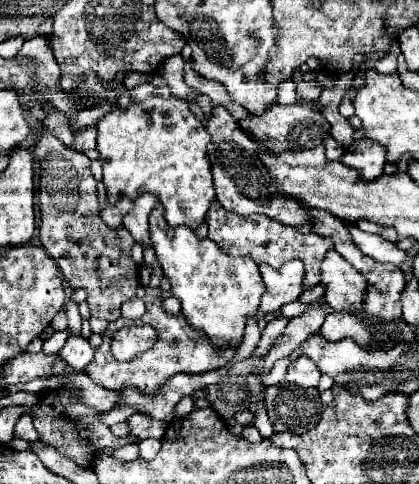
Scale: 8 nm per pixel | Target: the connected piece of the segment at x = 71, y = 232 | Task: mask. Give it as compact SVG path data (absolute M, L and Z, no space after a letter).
M41 130L33 148L39 176L39 242L57 262L69 288L85 288L91 316L113 322L121 316L121 304L135 296L139 268L131 260L133 236L129 230L111 230L99 216L97 182L91 174L91 160L71 150L53 134Z

